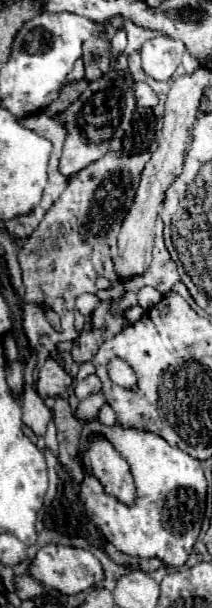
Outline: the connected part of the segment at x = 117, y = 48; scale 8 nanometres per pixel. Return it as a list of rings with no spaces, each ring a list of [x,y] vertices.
[[[118,29],[116,34],[114,34],[114,38],[112,38],[112,52],[110,52],[110,56],[112,56],[112,58],[118,58],[118,56],[124,52],[124,48],[126,48],[124,34],[126,33],[123,29]]]

